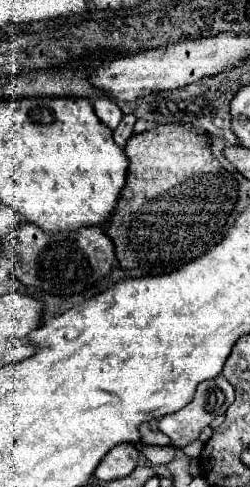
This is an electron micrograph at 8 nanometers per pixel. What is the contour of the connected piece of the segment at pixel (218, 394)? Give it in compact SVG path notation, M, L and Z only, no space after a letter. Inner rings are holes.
M223 375L199 383L195 399L177 413L169 413L159 421L159 429L169 435L175 449L199 439L199 429L207 427L213 417L223 415L233 403L233 387Z

